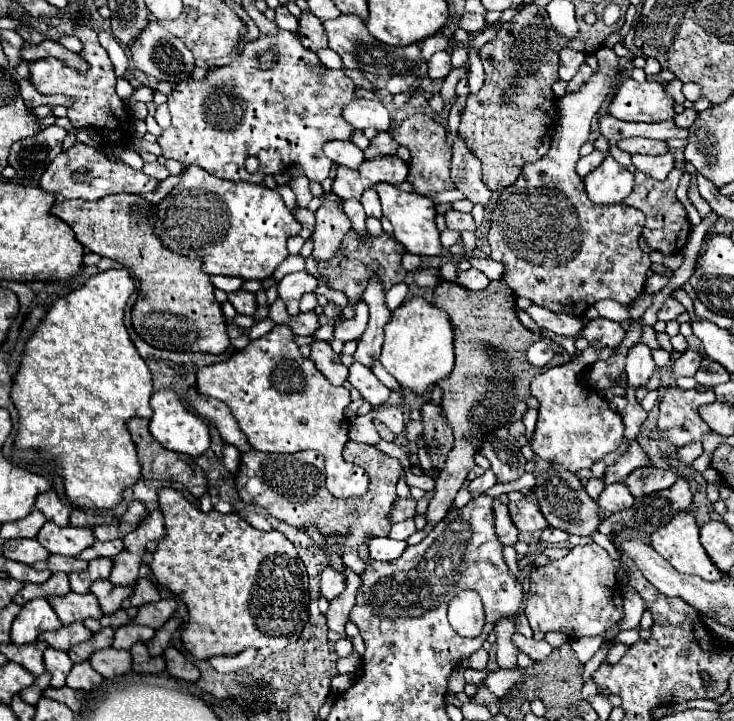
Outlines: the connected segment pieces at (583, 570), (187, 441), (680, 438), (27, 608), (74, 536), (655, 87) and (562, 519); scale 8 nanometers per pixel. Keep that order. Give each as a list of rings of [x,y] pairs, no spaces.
[[[597,544],[575,546],[565,558],[535,568],[525,600],[525,616],[531,628],[541,632],[565,632],[569,638],[609,632],[613,624],[623,618],[623,600],[615,572],[609,554]]]
[[[163,388],[155,392],[151,396],[151,408],[153,408],[153,416],[149,420],[149,430],[167,450],[183,452],[195,458],[209,448],[209,442],[211,442],[209,424],[199,414],[187,410],[187,406],[181,402],[179,394],[173,388]]]
[[[673,386],[669,388],[665,394],[663,394],[663,400],[659,402],[659,428],[663,430],[663,438],[673,444],[675,448],[683,448],[687,444],[693,444],[693,442],[701,442],[703,436],[711,434],[711,428],[699,418],[697,414],[697,408],[701,404],[709,404],[715,400],[715,394],[713,390],[705,390],[705,392],[697,392],[697,390],[681,390],[679,386]]]
[[[35,598],[31,602],[27,602],[21,612],[17,614],[17,618],[13,620],[13,628],[11,628],[11,642],[13,644],[27,644],[37,640],[37,636],[41,632],[47,630],[59,630],[63,624],[57,618],[55,610],[51,608],[51,604],[47,602],[47,598]]]
[[[47,522],[41,532],[37,534],[37,540],[51,552],[61,556],[77,556],[85,548],[95,544],[95,536],[91,528],[61,528],[53,522]]]
[[[627,78],[619,86],[609,112],[617,120],[625,122],[661,122],[673,120],[673,108],[675,100],[665,92],[661,82],[647,80],[641,84],[633,78]]]
[[[535,458],[535,462],[537,462],[537,466],[535,466],[533,474],[537,478],[537,484],[535,484],[533,492],[539,500],[539,506],[543,508],[543,516],[547,518],[547,522],[553,528],[565,530],[567,534],[593,536],[599,530],[601,522],[603,522],[599,504],[589,494],[585,494],[585,488],[575,478],[575,474],[561,470],[561,466],[555,466],[551,462],[543,462],[541,458]]]

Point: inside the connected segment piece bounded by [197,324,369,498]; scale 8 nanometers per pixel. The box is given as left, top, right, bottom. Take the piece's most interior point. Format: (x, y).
(282, 402)

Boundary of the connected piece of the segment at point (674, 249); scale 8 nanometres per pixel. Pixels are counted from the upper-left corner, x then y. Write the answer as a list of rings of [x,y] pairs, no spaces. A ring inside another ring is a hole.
[[[673,170],[665,182],[657,182],[655,178],[651,178],[649,174],[645,172],[635,172],[635,186],[633,186],[633,192],[627,196],[625,204],[627,206],[633,206],[633,208],[639,208],[647,222],[645,222],[645,230],[643,230],[643,236],[647,238],[647,244],[651,250],[657,250],[661,252],[663,256],[671,256],[671,254],[677,254],[683,250],[683,246],[687,244],[687,238],[689,238],[689,232],[691,232],[691,224],[687,220],[687,214],[685,214],[685,208],[683,204],[677,200],[675,196],[675,190],[679,186],[679,180],[683,176],[683,170]]]

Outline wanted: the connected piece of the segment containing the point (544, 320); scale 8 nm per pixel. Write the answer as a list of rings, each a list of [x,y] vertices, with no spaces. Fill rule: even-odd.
[[[531,306],[529,316],[547,330],[553,330],[555,334],[563,334],[563,336],[581,336],[583,330],[583,318],[577,316],[569,316],[569,314],[555,314],[551,310],[545,310],[543,306]]]

